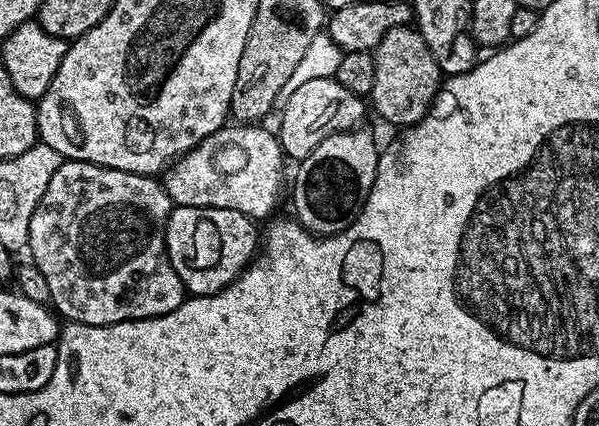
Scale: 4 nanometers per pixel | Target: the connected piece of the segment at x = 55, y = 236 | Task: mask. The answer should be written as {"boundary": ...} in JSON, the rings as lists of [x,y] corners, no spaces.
{"boundary":[[[63,160],[62,166],[52,175],[52,183],[48,183],[48,191],[44,191],[44,199],[36,207],[30,224],[30,243],[28,253],[32,262],[40,269],[48,283],[48,291],[51,292],[53,308],[66,321],[79,321],[85,325],[115,325],[121,321],[139,321],[149,317],[159,317],[176,307],[180,307],[184,300],[184,290],[180,275],[172,267],[172,263],[166,254],[166,224],[170,218],[172,202],[161,180],[145,173],[129,173],[119,169],[109,169],[96,163],[87,161]]]}

